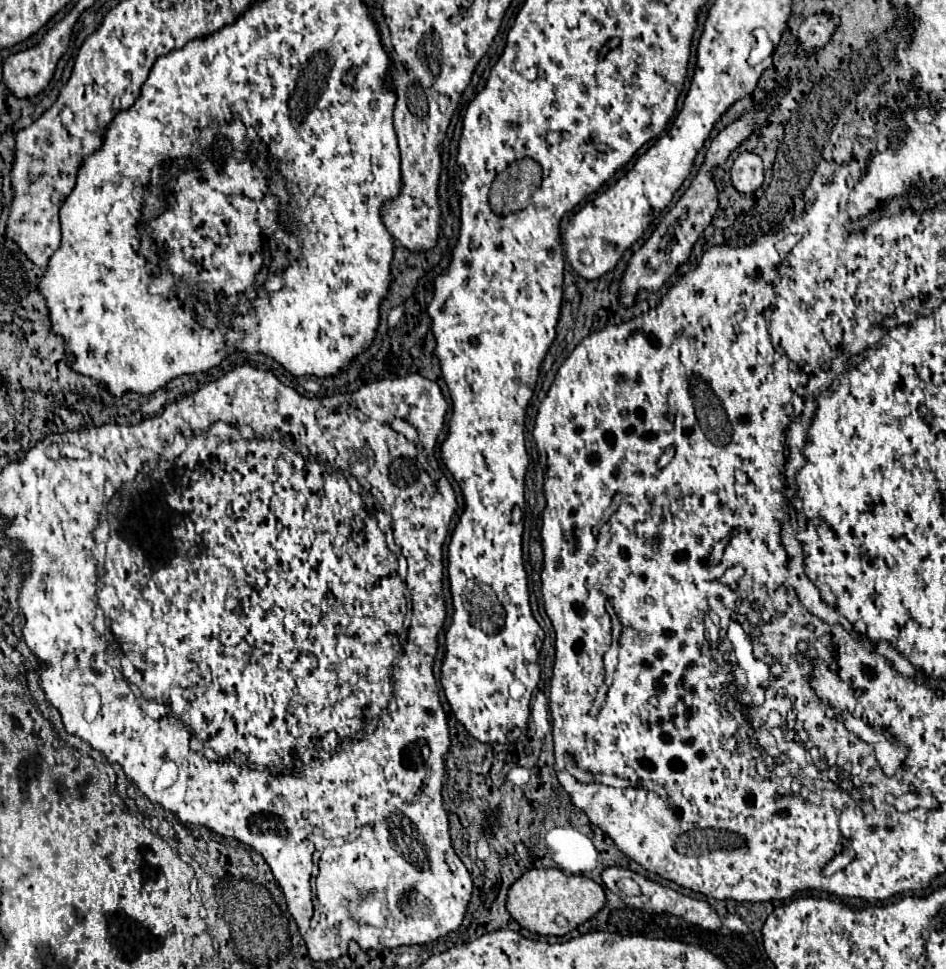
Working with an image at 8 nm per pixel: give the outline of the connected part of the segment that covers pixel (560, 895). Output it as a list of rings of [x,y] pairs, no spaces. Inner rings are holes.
[[[529,869],[523,873],[507,895],[507,911],[531,933],[545,937],[563,937],[581,923],[597,915],[605,905],[605,891],[595,881],[583,875],[565,875],[559,869]]]

